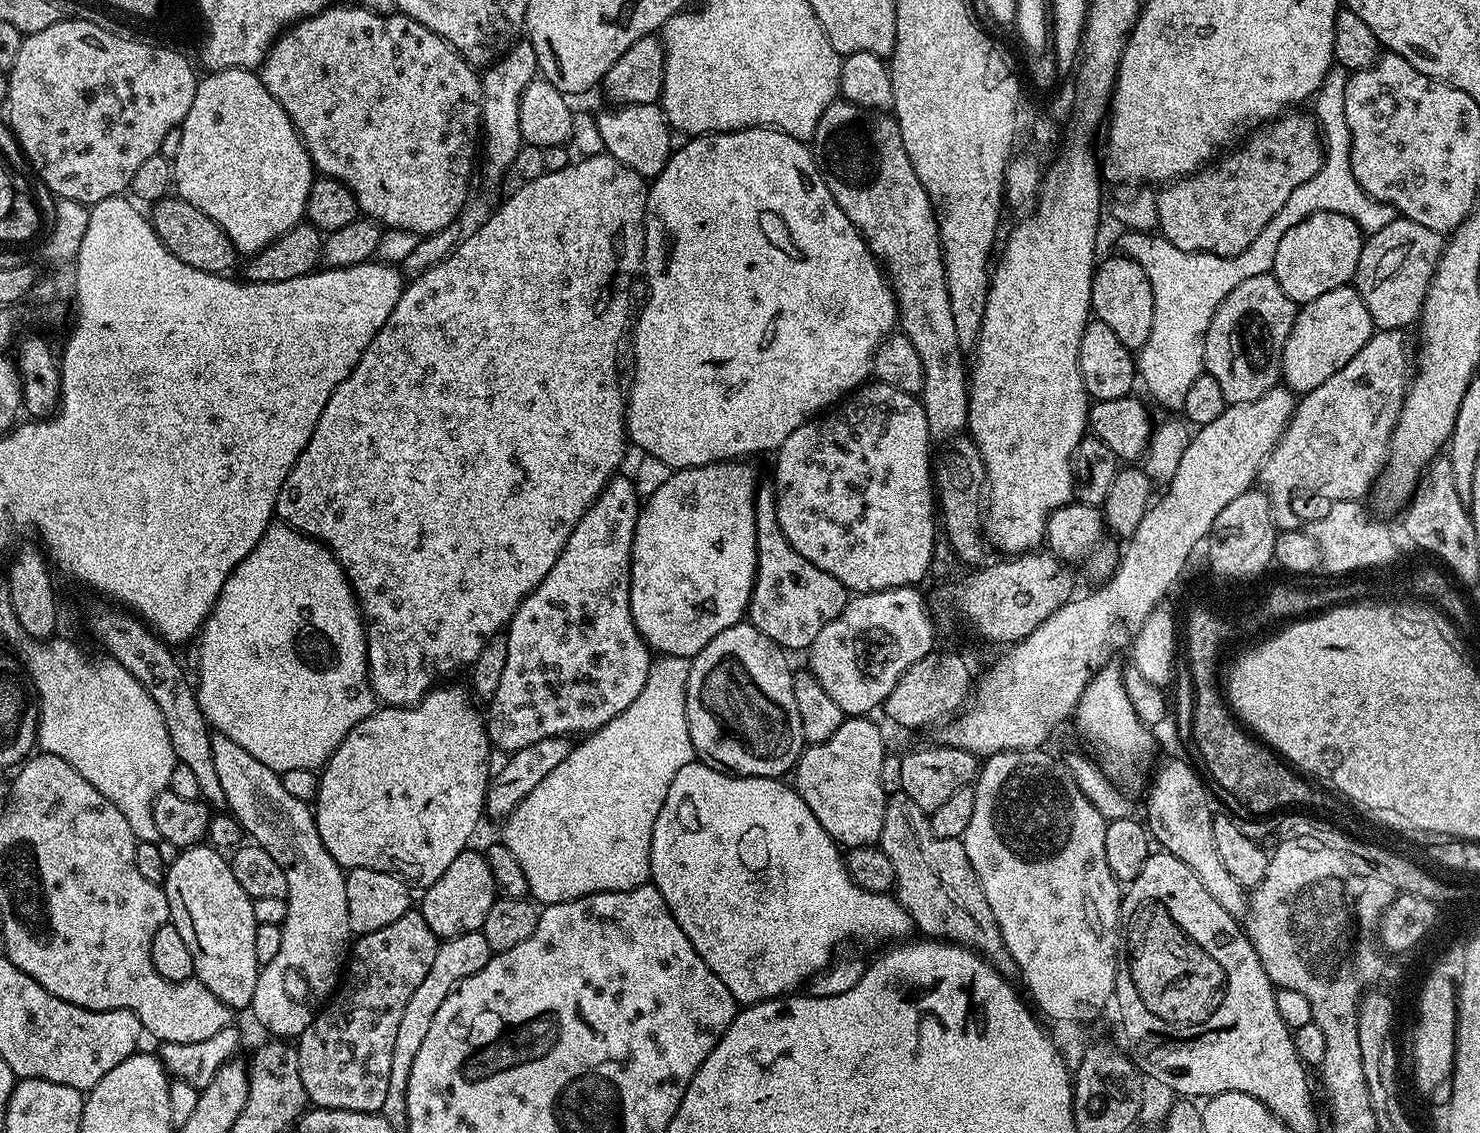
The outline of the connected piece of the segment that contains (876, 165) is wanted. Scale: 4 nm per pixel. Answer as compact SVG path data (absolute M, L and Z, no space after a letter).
M837 98L824 111L822 118L818 118L810 147L816 167L820 169L830 194L834 194L834 202L838 202L838 206L842 206L844 213L854 222L867 242L868 249L882 262L890 277L896 293L899 327L921 358L924 371L922 403L928 419L928 435L951 441L959 437L968 426L970 376L966 364L964 368L965 353L954 330L954 314L950 314L948 284L944 280L944 254L940 247L940 229L936 227L936 213L932 210L932 203L922 182L918 182L918 174L914 174L914 166L910 166L896 117L884 110L864 108L861 104Z

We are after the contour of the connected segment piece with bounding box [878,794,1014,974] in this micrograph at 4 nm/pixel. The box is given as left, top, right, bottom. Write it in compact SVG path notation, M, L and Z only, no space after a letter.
M903 794L889 795L884 809L882 834L878 846L894 866L894 895L896 901L910 914L913 925L932 938L963 944L979 952L1001 972L1013 971L1012 956L1006 950L994 910L986 902L986 894L966 858L963 839L938 838L928 821L929 813L922 811Z

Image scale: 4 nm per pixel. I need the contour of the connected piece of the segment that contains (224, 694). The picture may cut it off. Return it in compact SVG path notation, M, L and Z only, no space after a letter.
M283 522L273 523L264 531L264 537L250 550L250 554L236 569L229 574L220 591L220 597L216 599L216 605L212 613L208 615L200 640L200 688L195 689L196 701L200 703L200 709L204 711L204 718L215 731L226 734L226 738L234 738L242 750L254 754L262 766L270 766L270 770L284 773L286 770L302 770L310 768L319 769L328 763L328 759L334 754L334 750L362 722L367 716L372 715L378 701L372 694L372 687L368 685L368 638L363 619L358 611L358 605L354 599L351 584L348 577L340 568L340 564L334 559L332 553L318 540L311 536L303 536L289 528Z

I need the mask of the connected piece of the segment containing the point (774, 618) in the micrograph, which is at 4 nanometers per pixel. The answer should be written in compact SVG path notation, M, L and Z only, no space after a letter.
M760 484L756 488L756 581L746 613L750 623L785 650L807 650L822 634L822 626L840 617L849 599L849 589L838 578L818 570L790 546L776 513L775 487Z

